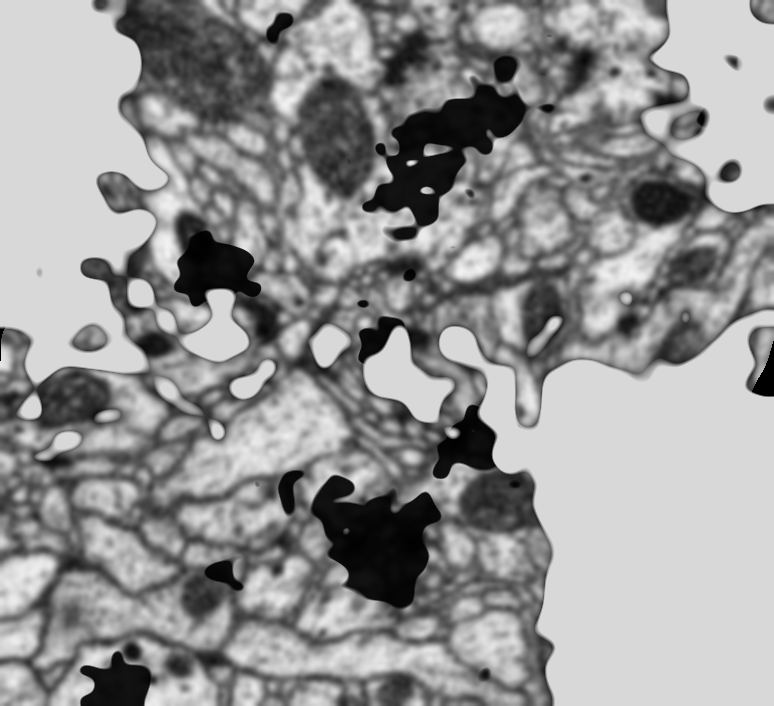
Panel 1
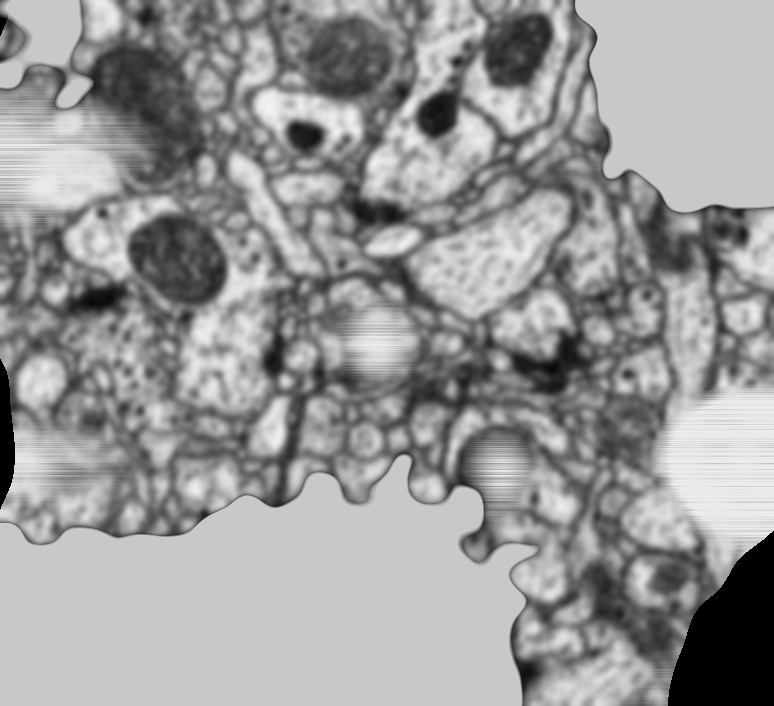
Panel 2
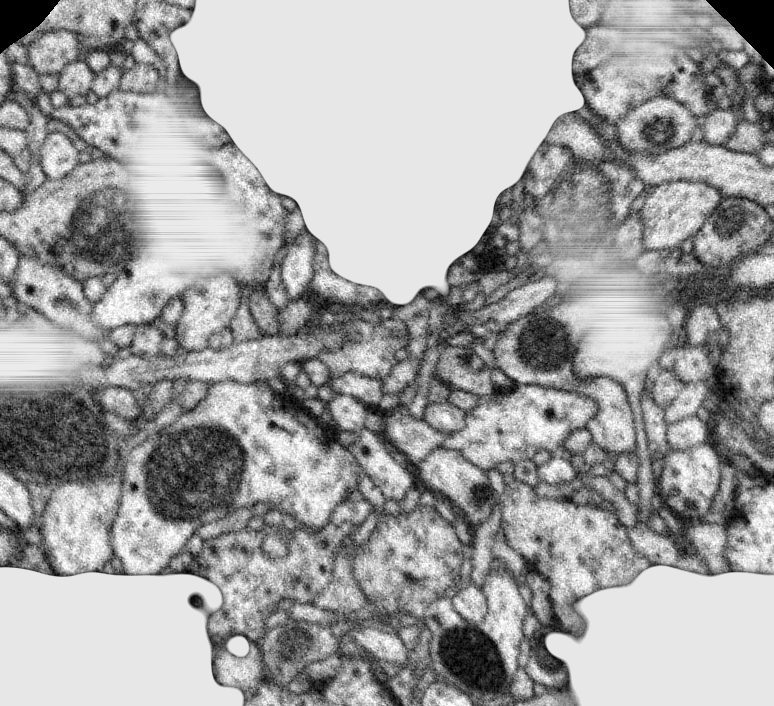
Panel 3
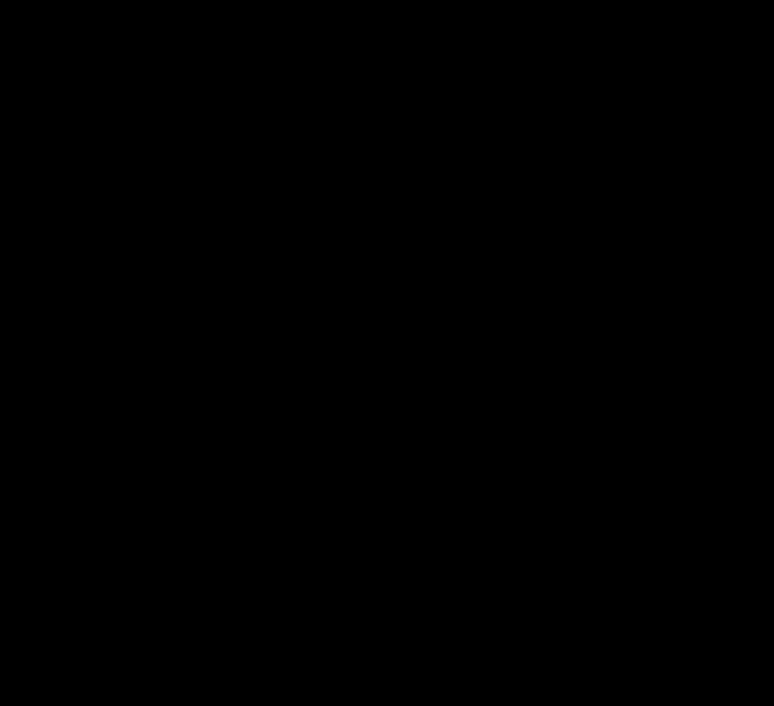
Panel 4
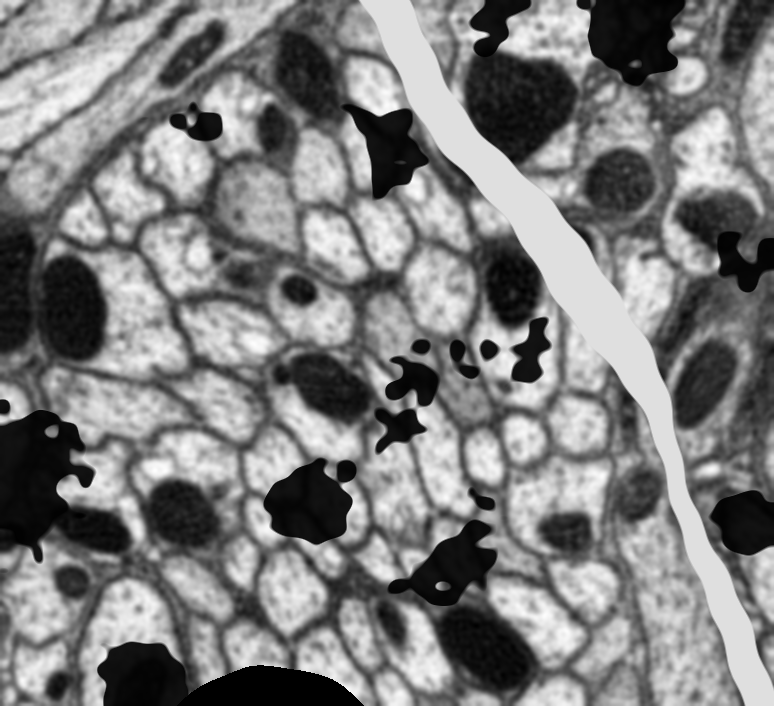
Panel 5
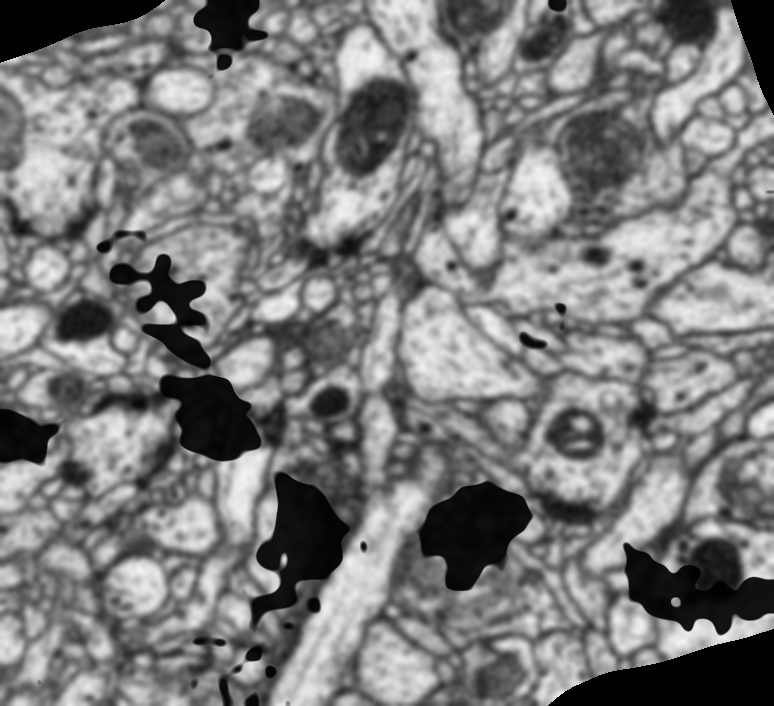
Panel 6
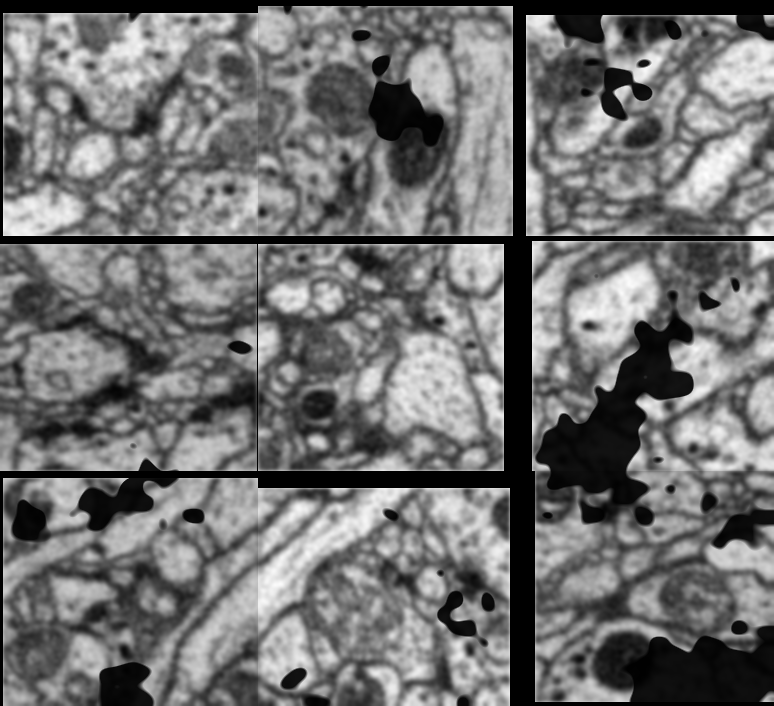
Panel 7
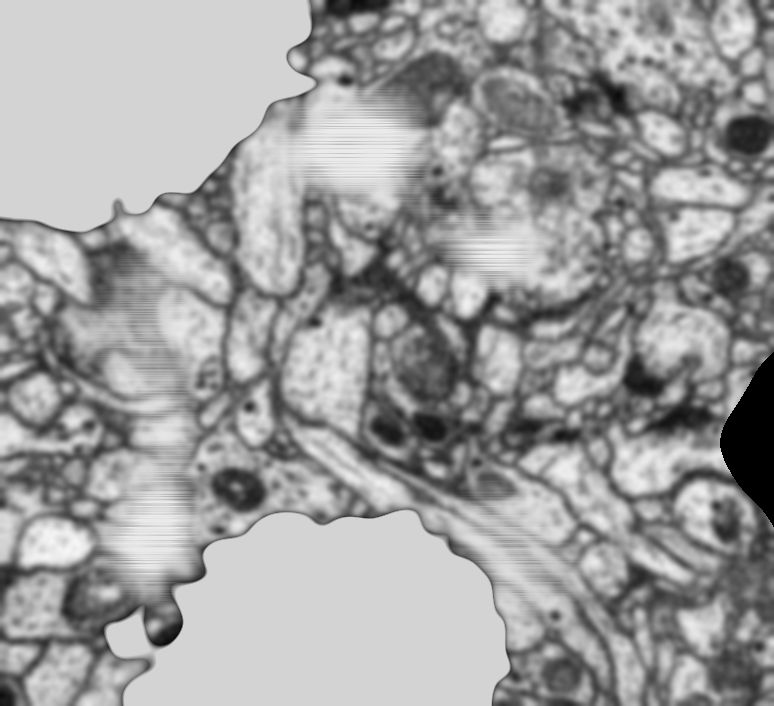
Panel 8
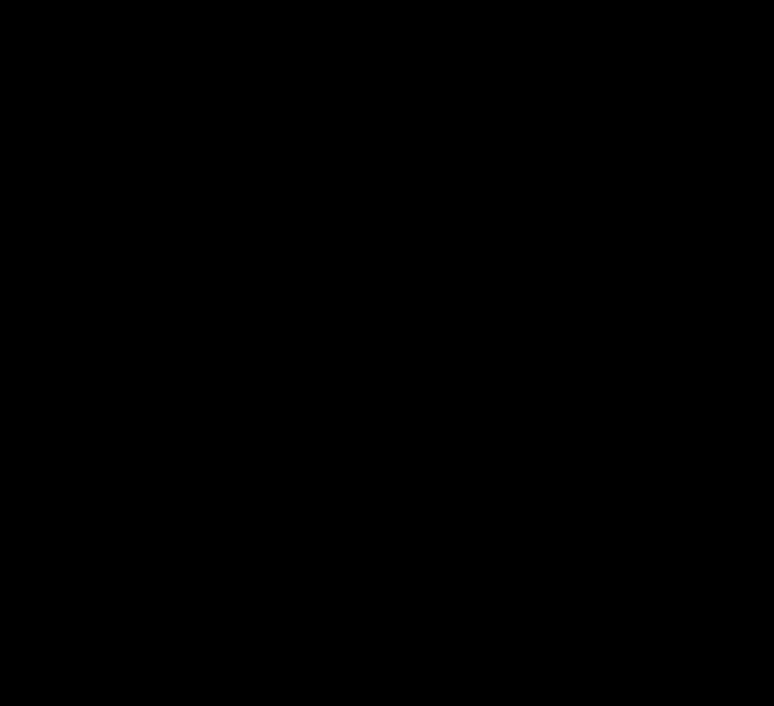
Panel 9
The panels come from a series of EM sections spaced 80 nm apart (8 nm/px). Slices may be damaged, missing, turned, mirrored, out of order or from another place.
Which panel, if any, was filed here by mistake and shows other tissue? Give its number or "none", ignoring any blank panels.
5

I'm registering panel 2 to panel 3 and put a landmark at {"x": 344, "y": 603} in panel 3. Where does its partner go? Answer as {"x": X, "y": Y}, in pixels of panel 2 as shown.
{"x": 147, "y": 453}

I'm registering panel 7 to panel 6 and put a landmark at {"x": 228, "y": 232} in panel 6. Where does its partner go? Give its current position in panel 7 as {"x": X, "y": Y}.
{"x": 270, "y": 186}

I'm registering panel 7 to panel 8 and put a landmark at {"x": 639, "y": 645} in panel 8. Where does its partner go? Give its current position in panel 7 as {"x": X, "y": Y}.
{"x": 146, "y": 634}

